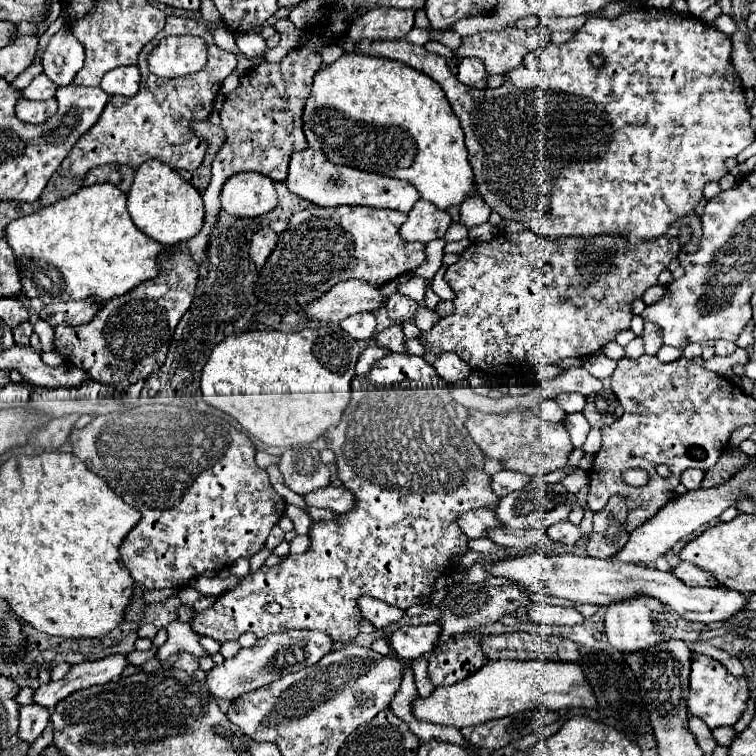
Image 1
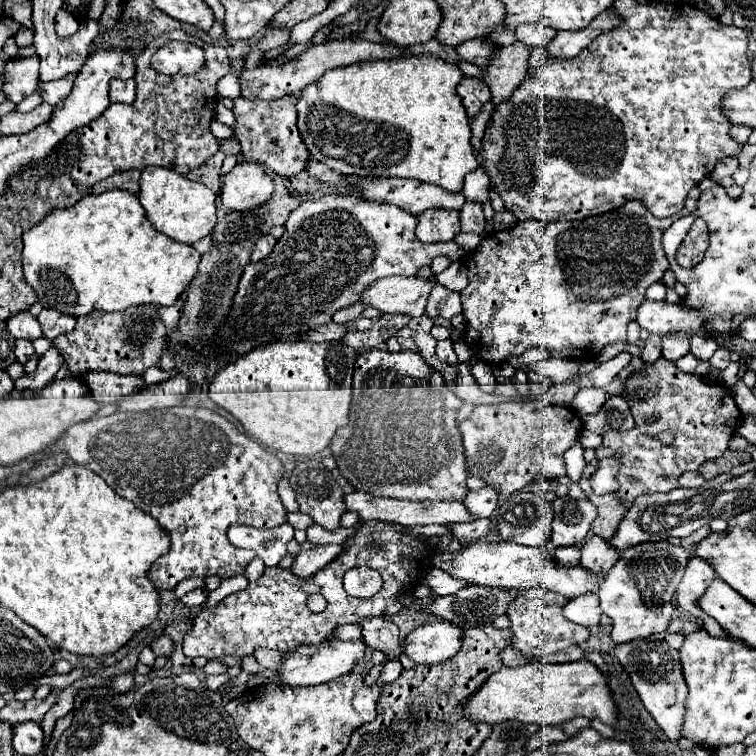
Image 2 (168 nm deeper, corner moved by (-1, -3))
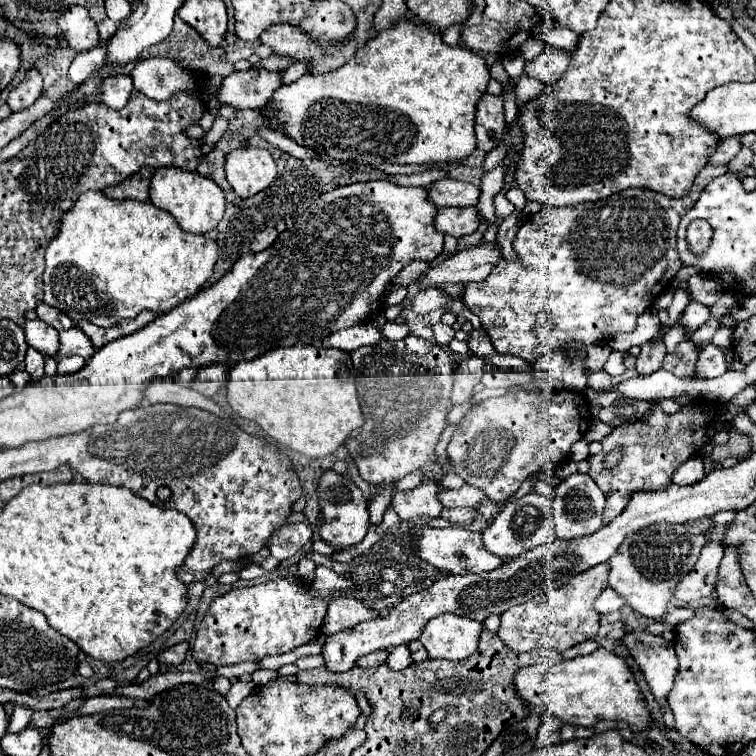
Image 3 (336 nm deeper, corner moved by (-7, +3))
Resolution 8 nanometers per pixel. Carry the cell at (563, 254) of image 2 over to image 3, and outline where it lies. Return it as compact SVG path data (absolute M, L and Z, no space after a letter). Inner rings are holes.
M740 137L720 141L712 153L712 159L698 173L690 193L682 199L670 199L650 189L624 189L622 193L602 201L572 207L550 205L538 215L528 217L514 239L518 261L510 263L502 259L486 281L466 285L462 295L466 307L480 319L482 329L490 335L496 353L516 355L528 363L536 363L538 357L564 345L566 341L578 341L584 345L606 343L616 333L634 331L638 317L652 307L652 299L664 293L676 273L682 269L676 249L676 229L680 219L688 209L694 207L702 189L712 179L728 171L728 163L738 151Z

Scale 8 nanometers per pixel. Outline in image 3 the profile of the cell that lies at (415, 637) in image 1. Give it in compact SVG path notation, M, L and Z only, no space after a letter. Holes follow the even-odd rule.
M444 615L426 625L420 641L430 659L466 659L476 651L482 629L482 623L470 617Z

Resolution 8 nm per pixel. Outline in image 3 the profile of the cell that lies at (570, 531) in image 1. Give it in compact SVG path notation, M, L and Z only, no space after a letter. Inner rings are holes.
M570 475L556 487L556 497L552 499L552 515L556 525L556 535L560 539L576 539L598 531L602 523L602 509L604 509L604 493L596 487L590 475Z

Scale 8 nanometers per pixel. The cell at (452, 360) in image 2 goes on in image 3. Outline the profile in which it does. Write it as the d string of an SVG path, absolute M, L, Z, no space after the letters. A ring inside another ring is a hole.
M436 323L432 327L432 331L434 331L434 339L440 347L446 347L450 343L450 339L454 337L454 329L450 325L444 325L444 323Z

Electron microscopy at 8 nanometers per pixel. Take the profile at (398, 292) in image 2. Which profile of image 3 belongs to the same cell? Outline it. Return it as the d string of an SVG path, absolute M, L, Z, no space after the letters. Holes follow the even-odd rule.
M498 243L472 245L454 255L446 257L440 265L432 267L426 277L422 277L424 287L436 287L440 283L480 283L484 281L496 261L502 259L502 247Z

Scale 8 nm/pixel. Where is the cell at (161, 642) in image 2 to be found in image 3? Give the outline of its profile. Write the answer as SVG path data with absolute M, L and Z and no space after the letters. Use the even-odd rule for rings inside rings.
M178 643L178 645L170 647L170 649L166 649L160 655L160 661L168 663L168 665L180 665L186 659L186 653L188 653L188 643Z

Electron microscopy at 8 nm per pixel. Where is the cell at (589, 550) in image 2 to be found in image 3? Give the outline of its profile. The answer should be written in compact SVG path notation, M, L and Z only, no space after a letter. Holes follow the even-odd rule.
M600 563L584 573L574 575L560 589L538 593L532 601L508 609L500 617L498 637L512 651L530 651L538 647L548 647L556 651L566 651L582 641L596 637L600 627L600 615L594 609L594 599L608 587L608 563Z

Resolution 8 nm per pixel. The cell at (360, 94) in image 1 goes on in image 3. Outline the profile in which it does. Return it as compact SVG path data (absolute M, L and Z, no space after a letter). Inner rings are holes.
M400 19L368 41L340 69L324 75L302 75L292 85L282 85L264 109L272 111L276 127L286 137L322 155L368 165L432 161L456 165L476 149L474 115L488 81L490 69L478 53L462 45L446 45L442 33L430 29L428 23Z

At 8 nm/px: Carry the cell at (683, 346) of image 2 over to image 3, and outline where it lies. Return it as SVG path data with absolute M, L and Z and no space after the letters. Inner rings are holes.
M692 301L684 313L680 315L680 321L686 325L686 339L690 339L690 335L704 323L708 321L708 315L710 315L710 309L698 301Z

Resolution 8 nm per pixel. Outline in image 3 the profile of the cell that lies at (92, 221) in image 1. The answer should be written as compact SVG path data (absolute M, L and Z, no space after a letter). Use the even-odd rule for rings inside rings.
M86 191L62 217L60 233L46 249L44 303L60 309L72 321L92 321L100 327L118 325L122 319L136 319L140 311L166 313L196 295L212 277L220 247L206 235L192 235L180 229L176 219L154 207L150 201L110 201L100 191Z

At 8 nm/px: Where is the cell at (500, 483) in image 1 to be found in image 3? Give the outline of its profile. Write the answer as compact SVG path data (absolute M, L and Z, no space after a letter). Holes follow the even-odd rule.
M464 485L460 489L448 489L444 493L438 493L436 495L438 501L444 505L444 507L478 507L480 501L486 497L484 493L480 493L478 487L472 487L472 485Z

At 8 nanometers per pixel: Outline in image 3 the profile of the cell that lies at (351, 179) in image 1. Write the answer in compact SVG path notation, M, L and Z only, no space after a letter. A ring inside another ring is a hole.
M442 179L434 181L428 187L430 201L440 207L476 207L480 189L472 183L456 181L456 179Z

